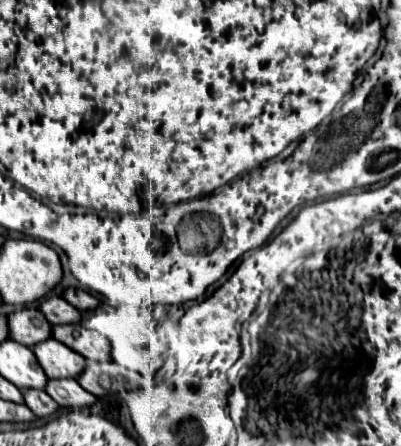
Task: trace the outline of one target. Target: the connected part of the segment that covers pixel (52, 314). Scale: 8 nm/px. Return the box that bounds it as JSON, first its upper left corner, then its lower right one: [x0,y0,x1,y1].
[38,297,80,325]

